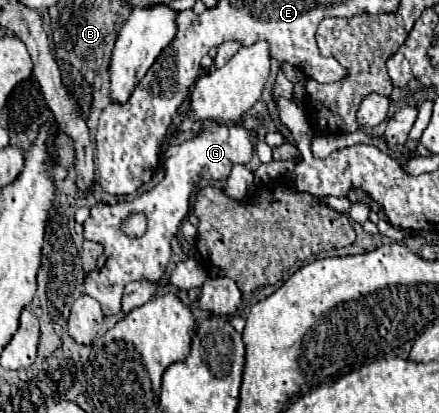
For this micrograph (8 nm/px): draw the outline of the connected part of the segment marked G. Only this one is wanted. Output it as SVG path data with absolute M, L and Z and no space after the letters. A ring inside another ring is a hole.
M247 116L235 124L207 124L199 134L183 144L167 148L167 174L165 178L149 192L141 194L131 202L119 202L115 206L97 204L91 208L91 218L85 226L85 240L93 240L105 246L101 254L101 266L93 270L85 280L85 294L95 298L101 304L105 316L121 312L121 296L125 284L133 280L159 282L167 270L171 258L171 238L179 230L181 220L189 212L189 196L195 190L201 176L205 180L227 178L235 164L249 164L255 152L251 132L259 132L263 126L263 116ZM129 212L143 212L149 220L149 228L141 238L129 238L119 232L121 222Z

